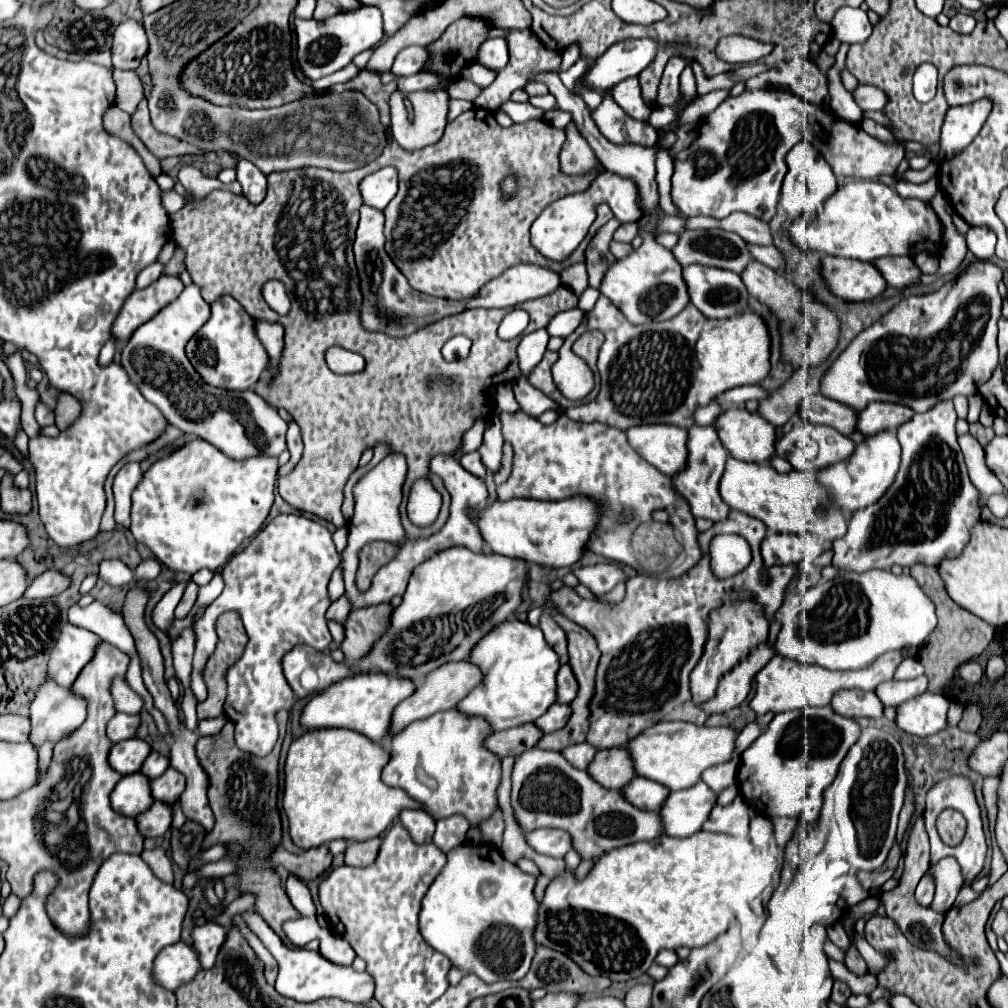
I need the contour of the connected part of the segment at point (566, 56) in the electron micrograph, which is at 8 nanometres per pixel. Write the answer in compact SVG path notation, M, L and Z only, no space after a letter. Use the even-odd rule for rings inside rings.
M573 44L573 46L569 46L569 48L563 52L559 72L565 72L565 70L567 70L567 68L571 68L577 60L579 60L579 46L577 46L577 44Z

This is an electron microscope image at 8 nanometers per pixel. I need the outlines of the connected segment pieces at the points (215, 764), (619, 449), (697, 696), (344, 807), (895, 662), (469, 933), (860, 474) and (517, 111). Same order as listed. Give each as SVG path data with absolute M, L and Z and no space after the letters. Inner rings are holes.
M281 710L277 712L275 720L279 724L279 740L277 740L277 746L273 748L273 752L265 758L255 758L255 756L249 756L245 752L241 752L231 740L233 740L233 722L227 720L223 730L217 734L217 736L203 736L197 740L197 746L195 746L195 752L197 752L197 758L199 758L199 764L203 766L203 770L207 772L209 776L209 788L207 788L207 798L209 798L209 806L215 814L215 828L211 832L207 832L205 840L203 840L203 850L207 850L209 846L221 842L221 844L229 844L229 842L239 842L245 850L245 856L243 858L237 858L239 866L241 866L241 880L239 880L239 888L243 892L253 892L257 896L257 902L255 902L255 910L263 916L263 920L279 934L285 938L283 934L283 922L285 920L291 920L291 918L299 918L299 912L293 908L293 904L289 902L281 882L279 882L279 876L269 868L269 852L273 852L273 848L281 842L281 818L279 818L279 810L277 810L277 762L279 762L279 750L281 750L281 742L283 742L283 736L285 736L285 726L287 726L287 710Z
M523 412L499 414L499 418L503 422L503 438L513 446L513 472L507 482L497 486L499 500L565 500L575 494L587 494L605 506L603 518L587 544L595 554L637 570L637 560L629 546L631 534L639 524L657 520L671 522L685 540L685 564L667 572L669 578L683 576L701 560L703 552L697 542L699 532L689 504L673 490L671 476L653 468L629 446L623 430L609 428L601 422L573 422L567 416L559 416L549 426L543 426L539 420Z
M741 600L737 604L729 602L729 604L723 604L723 608L713 610L707 620L707 642L703 648L703 656L689 676L693 702L701 706L707 700L711 700L717 692L717 682L721 674L729 672L735 664L739 664L741 658L751 652L751 648L765 642L767 634L769 634L769 620L765 620L765 612L761 604L753 600Z
M309 730L301 738L293 740L285 760L285 790L281 800L289 820L289 834L293 844L309 850L337 838L347 838L351 842L367 840L371 836L379 836L387 826L391 826L403 808L417 808L417 802L411 800L405 792L399 788L389 788L381 782L381 770L387 760L389 752L381 744L371 742L353 730Z
M893 650L893 652L885 652L885 656L879 656L873 664L869 664L869 668L837 672L837 670L827 670L821 666L803 666L795 660L773 656L773 660L755 676L757 688L749 706L755 714L767 714L767 712L779 714L779 712L807 708L807 706L825 706L831 702L833 694L839 690L845 690L845 688L873 690L877 684L891 680L901 660L903 656L897 650Z
M461 844L447 852L447 866L437 874L421 900L421 936L431 948L445 954L451 966L459 968L463 974L475 974L487 984L499 980L521 980L535 956L535 882L535 876L521 872L513 862L505 860L495 846ZM485 930L491 930L491 964L481 958L477 948Z
M879 432L877 436L869 436L861 444L857 444L853 456L821 470L817 474L817 480L827 488L831 488L835 504L843 512L851 514L859 508L875 504L885 494L885 490L895 480L895 474L899 470L899 460L901 460L901 446L897 440L897 432Z
M505 102L501 104L501 108L497 108L499 112L505 112L507 116L511 116L511 120L514 123L523 123L531 118L543 118L543 112L529 106L528 102L517 103L517 102Z

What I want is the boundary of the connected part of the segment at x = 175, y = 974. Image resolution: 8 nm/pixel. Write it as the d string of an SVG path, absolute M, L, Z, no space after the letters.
M185 942L165 946L155 958L153 978L167 990L177 990L201 970L197 950Z

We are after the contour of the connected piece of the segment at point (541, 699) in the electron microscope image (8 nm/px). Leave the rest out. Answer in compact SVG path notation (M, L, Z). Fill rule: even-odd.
M517 618L501 622L475 644L469 662L481 666L483 680L457 704L457 710L467 716L485 718L493 730L507 730L533 722L557 700L555 674L559 670L559 656L545 642L541 628L531 626L529 622Z

